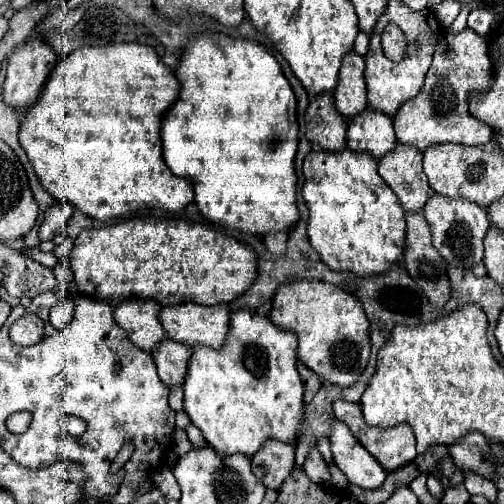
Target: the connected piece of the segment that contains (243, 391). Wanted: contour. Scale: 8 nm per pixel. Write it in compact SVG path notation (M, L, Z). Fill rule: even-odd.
M240 309L230 317L230 333L222 349L194 347L184 381L184 411L190 421L202 431L208 445L218 455L242 453L254 457L256 451L270 439L296 441L304 429L304 383L296 369L298 341L292 331L276 327L268 317Z

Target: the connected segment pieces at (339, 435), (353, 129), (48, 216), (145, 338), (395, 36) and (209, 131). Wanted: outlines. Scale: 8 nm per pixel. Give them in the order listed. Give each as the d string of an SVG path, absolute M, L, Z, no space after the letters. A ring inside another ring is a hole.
M332 421L330 445L338 469L348 477L352 485L378 489L386 481L388 471L378 465L378 461L356 441L356 437L344 423Z
M368 107L348 123L346 133L348 147L358 153L370 153L374 159L382 159L386 153L396 149L396 135L392 119L384 113L376 113Z
M54 203L46 209L44 219L40 223L38 235L40 241L48 241L54 239L54 235L64 233L66 231L66 219L72 217L72 207L68 203Z
M122 301L114 307L116 323L128 333L128 339L142 351L152 353L160 341L168 339L160 323L160 305L156 301Z
M388 25L388 29L382 33L382 49L388 59L392 59L392 61L402 59L404 51L406 51L404 33L400 33L400 29L396 29L394 25Z
M198 33L182 53L176 77L182 81L182 91L162 119L164 161L174 175L192 181L198 211L210 223L252 235L294 227L300 219L294 171L298 151L296 97L278 61L256 41L230 39L222 33Z

